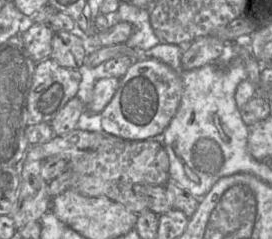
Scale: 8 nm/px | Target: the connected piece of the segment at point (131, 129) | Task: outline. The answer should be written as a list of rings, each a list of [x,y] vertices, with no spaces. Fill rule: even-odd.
[[[158,60],[133,62],[124,77],[120,79],[119,87],[112,100],[100,113],[104,132],[125,140],[159,139],[177,112],[183,94],[181,77],[168,65]]]

